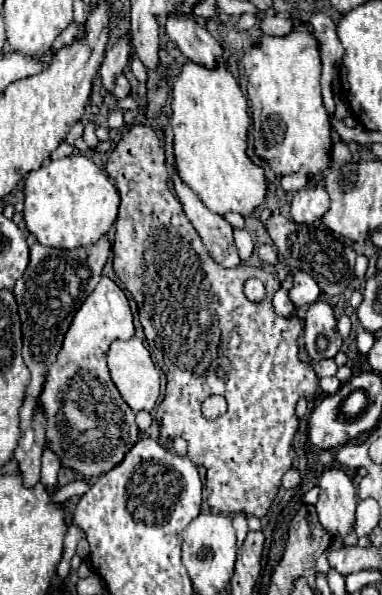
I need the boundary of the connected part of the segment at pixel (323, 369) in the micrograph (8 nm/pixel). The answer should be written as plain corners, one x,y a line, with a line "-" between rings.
300,346
300,354
304,354
302,356
302,362
306,362
314,372
316,372
316,376
318,378
324,378
324,376
334,376
336,374
336,362
334,360
310,360
308,356
306,356
306,350
304,350
304,346

